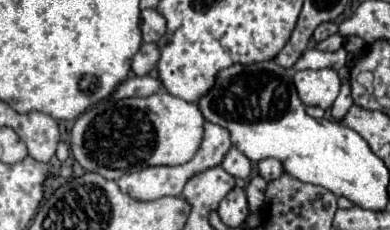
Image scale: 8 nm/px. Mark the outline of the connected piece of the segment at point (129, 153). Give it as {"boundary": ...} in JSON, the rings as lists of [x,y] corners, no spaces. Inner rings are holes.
{"boundary":[[[160,90],[148,98],[106,98],[88,108],[72,126],[70,148],[74,160],[88,172],[120,180],[128,172],[148,166],[186,164],[202,142],[204,118],[196,104]]]}

